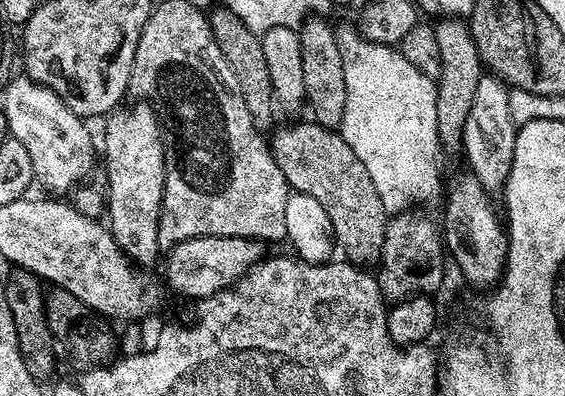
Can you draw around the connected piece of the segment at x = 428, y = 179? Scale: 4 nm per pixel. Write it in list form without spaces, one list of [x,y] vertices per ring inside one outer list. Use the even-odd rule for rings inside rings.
[[[343,23],[340,27],[334,28],[335,40],[337,41],[337,49],[341,49],[341,61],[345,65],[345,89],[347,96],[345,97],[345,117],[341,121],[341,125],[337,128],[340,135],[349,145],[349,149],[353,149],[353,153],[357,153],[357,157],[361,161],[361,165],[365,165],[365,169],[369,169],[369,177],[373,177],[373,184],[377,185],[377,197],[381,197],[381,203],[387,207],[388,216],[398,215],[406,212],[414,203],[419,203],[422,199],[427,199],[435,191],[435,151],[437,155],[437,140],[435,138],[435,89],[436,84],[429,76],[425,76],[418,71],[402,56],[399,49],[388,45],[386,42],[369,43],[366,38],[357,34],[356,28],[351,27],[347,23]]]

